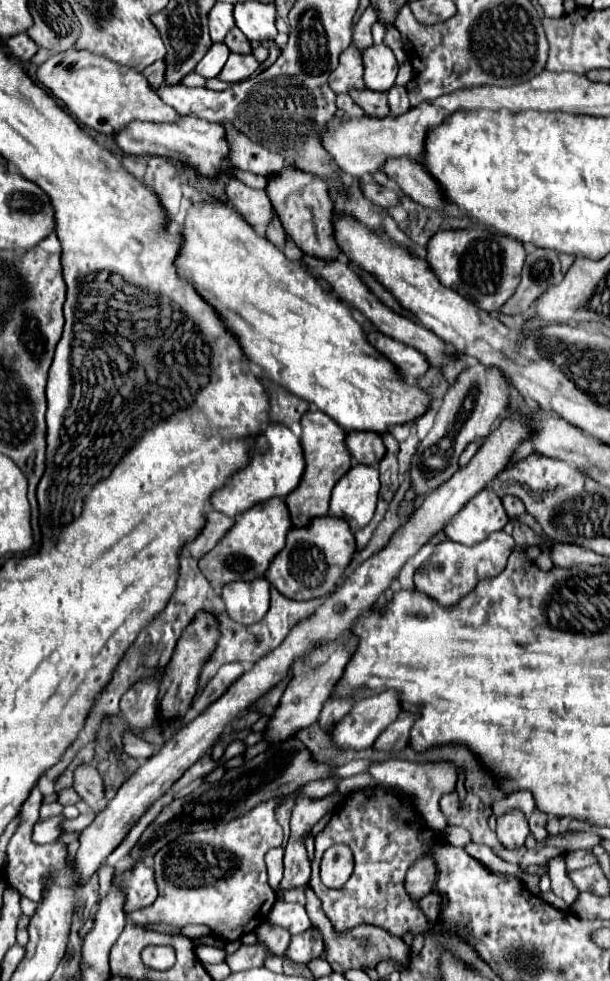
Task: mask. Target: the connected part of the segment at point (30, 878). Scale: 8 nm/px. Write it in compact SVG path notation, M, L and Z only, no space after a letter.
M34 788L32 794L28 796L28 802L22 806L22 824L16 830L16 834L12 836L12 842L8 844L8 860L6 860L6 880L8 880L8 884L18 888L22 896L26 896L34 902L42 900L42 894L44 894L44 888L46 888L46 882L48 882L48 870L62 868L68 860L66 846L60 844L60 842L52 842L52 844L46 844L46 846L38 846L34 842L30 842L32 828L38 820L40 802L42 802L42 794L40 794L38 788Z

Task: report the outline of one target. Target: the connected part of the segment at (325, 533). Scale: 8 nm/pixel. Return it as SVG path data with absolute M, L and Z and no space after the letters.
M320 516L320 518L314 518L310 526L290 530L286 538L286 546L270 564L266 578L286 598L292 598L292 600L322 598L336 590L354 552L356 552L356 540L348 522L336 516L334 518Z

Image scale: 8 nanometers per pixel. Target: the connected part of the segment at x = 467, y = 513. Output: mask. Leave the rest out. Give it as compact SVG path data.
M494 490L476 494L448 524L446 538L464 546L484 542L492 532L502 530L510 522L502 500Z

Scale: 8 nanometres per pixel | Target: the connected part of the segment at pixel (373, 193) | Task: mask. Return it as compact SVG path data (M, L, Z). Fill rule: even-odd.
M360 178L360 190L370 202L374 202L376 206L382 206L382 208L390 208L390 206L394 206L394 202L398 202L398 194L392 188L384 188L368 178Z

